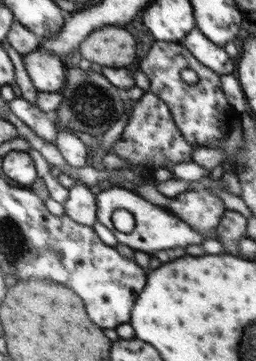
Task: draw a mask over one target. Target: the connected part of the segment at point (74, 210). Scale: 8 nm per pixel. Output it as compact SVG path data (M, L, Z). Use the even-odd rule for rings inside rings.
M75 181L75 184L68 190L69 196L64 204L64 212L74 221L92 226L97 222L96 217L96 195L82 181Z

